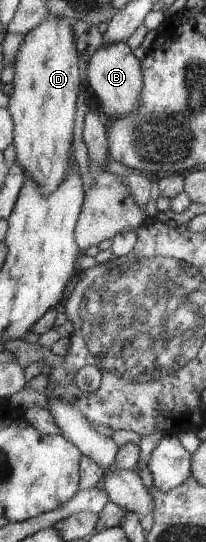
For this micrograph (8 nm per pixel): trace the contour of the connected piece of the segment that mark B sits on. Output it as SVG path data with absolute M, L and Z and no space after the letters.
M104 43L91 57L85 77L94 102L108 119L131 115L141 107L144 91L143 67L126 43Z

